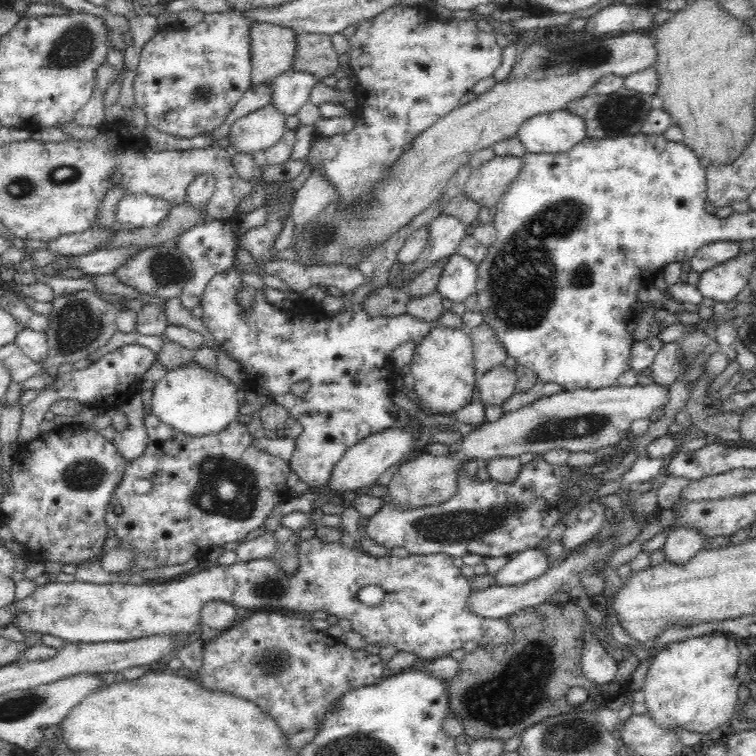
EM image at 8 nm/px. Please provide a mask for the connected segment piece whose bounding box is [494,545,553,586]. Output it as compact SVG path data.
M538 545L514 554L504 567L494 574L496 585L516 585L542 576L553 564L545 551L543 546Z

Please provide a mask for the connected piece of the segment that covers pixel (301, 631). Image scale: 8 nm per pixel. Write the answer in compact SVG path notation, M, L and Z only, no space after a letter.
M256 612L203 643L203 665L197 674L206 690L220 691L256 703L263 713L274 718L282 735L290 737L318 725L342 694L380 682L385 671L386 666L379 655L368 653L366 649L350 648L326 633L321 634L310 625L310 619L293 618L286 612Z

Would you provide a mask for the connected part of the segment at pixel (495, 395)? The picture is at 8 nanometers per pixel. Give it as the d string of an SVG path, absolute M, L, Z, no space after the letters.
M505 365L494 366L482 378L475 380L483 404L498 406L516 392L517 377Z

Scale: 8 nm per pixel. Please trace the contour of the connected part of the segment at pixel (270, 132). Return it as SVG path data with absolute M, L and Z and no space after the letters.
M270 104L233 122L229 130L231 146L237 152L251 155L274 146L286 128L287 116Z

